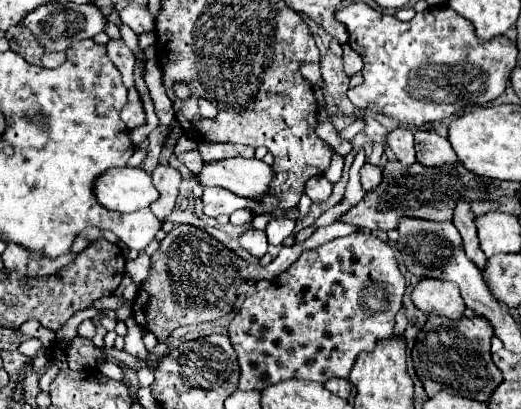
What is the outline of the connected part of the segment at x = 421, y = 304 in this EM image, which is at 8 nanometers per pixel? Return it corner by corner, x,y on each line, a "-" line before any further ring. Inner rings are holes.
423,278
411,292
415,308
425,314
445,316
457,320
465,312
465,302
459,294
459,288
453,282
439,282
433,278

